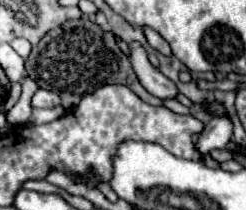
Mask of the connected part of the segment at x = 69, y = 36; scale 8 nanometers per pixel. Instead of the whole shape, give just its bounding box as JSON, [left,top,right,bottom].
[25,16,161,110]

